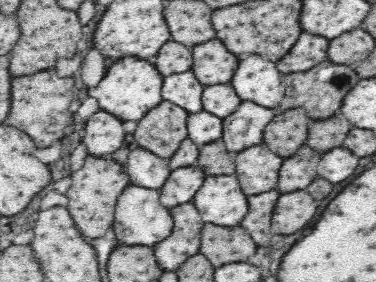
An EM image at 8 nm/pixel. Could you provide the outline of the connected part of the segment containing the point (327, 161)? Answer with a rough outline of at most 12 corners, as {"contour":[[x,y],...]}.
{"contour":[[346,148],[326,152],[318,176],[338,184],[356,172],[358,158]]}

